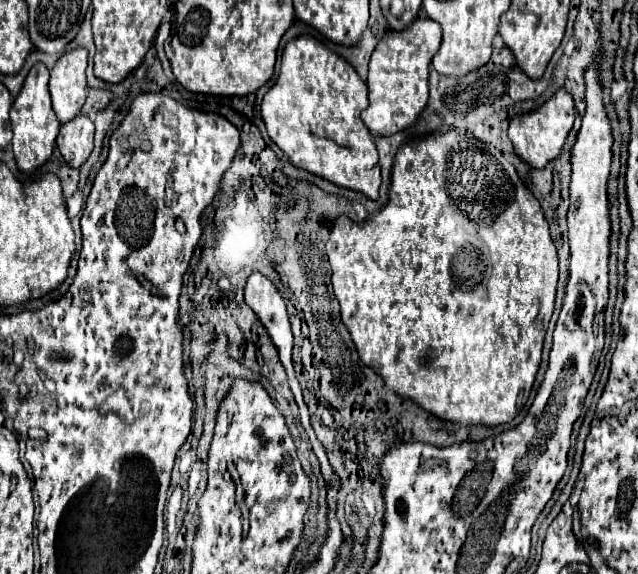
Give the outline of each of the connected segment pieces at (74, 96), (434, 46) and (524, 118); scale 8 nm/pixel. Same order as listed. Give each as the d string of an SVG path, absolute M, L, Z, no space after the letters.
M75 47L61 55L55 67L51 69L49 91L53 99L53 111L61 123L73 119L87 99L89 87L85 81L85 69L87 49L83 47Z
M417 17L409 29L387 31L377 43L369 61L369 107L363 111L363 123L371 133L393 135L409 127L427 103L429 63L441 43L441 25L429 17Z
M559 89L539 109L515 115L511 119L509 139L515 147L515 153L535 169L545 167L551 159L559 157L559 153L565 145L565 139L573 127L573 119L575 119L575 101L573 101L571 93L567 93L565 89Z

